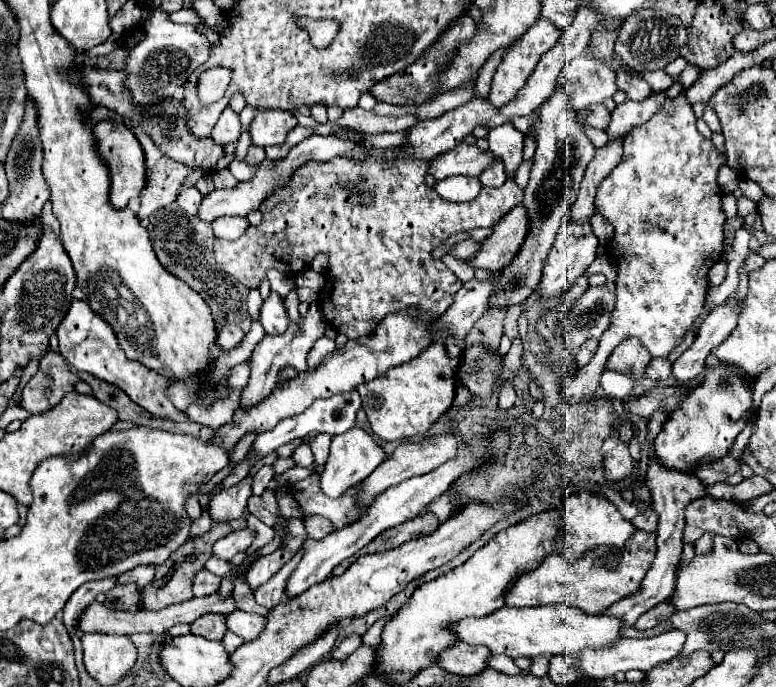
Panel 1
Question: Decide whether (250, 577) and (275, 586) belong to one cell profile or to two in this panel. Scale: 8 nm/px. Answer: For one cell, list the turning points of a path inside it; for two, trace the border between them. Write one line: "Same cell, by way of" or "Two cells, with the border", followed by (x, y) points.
Two cells, with the border (254, 591), (257, 590), (259, 586), (265, 584), (265, 582), (268, 582), (294, 556), (294, 553)

